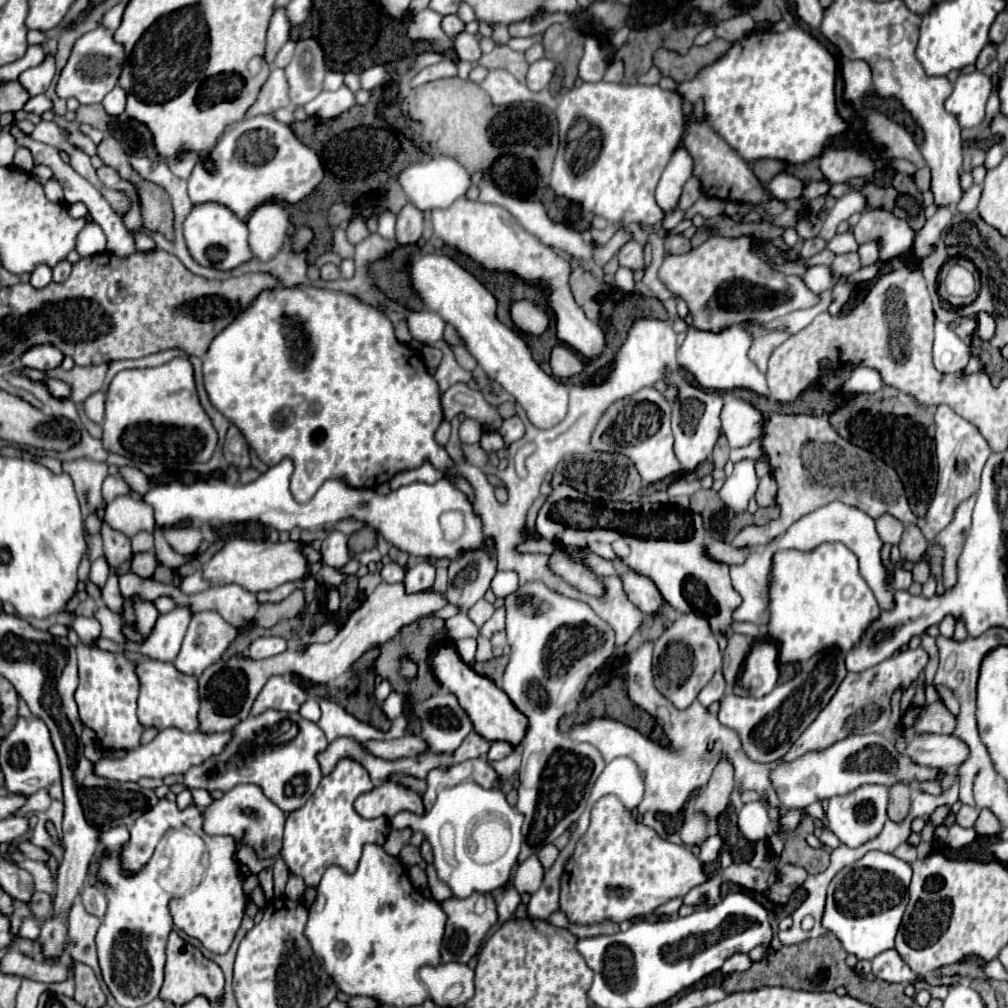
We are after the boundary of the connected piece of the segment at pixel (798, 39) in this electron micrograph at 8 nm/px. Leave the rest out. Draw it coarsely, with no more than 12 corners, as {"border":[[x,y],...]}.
{"border":[[761,31],[679,85],[745,161],[805,163],[847,123],[835,59]]}

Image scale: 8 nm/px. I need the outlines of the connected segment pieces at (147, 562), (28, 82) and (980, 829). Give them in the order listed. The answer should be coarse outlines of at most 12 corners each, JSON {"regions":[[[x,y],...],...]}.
{"regions":[[[153,551],[135,553],[131,571],[151,577],[157,567]],[[55,59],[19,75],[29,95],[43,93],[55,75]],[[983,809],[975,831],[987,837],[999,837],[999,819]]]}

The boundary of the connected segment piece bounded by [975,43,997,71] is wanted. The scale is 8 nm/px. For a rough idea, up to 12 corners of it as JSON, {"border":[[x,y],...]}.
{"border":[[989,43],[975,63],[981,71],[995,57],[997,47]]}

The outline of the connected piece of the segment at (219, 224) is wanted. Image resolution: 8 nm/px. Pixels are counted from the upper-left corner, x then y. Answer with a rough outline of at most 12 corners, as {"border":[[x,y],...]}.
{"border":[[219,203],[185,219],[191,257],[231,271],[253,259],[247,225]]}

